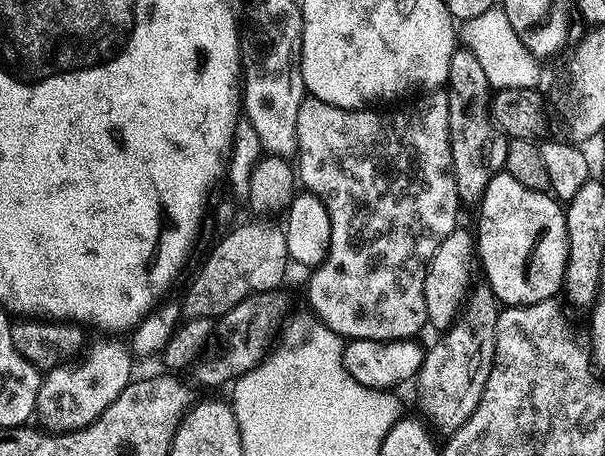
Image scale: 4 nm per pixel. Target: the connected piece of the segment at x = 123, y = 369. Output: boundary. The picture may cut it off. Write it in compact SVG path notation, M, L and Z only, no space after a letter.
M95 343L83 363L77 364L72 371L56 369L40 382L37 413L43 417L46 428L56 432L76 431L79 427L89 425L98 415L105 413L113 401L117 401L119 394L133 379L133 355L124 344L123 347L119 343Z

